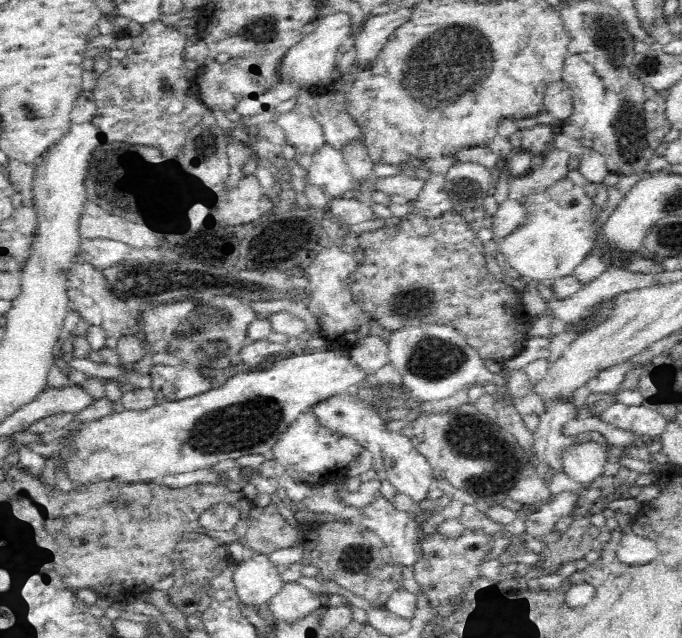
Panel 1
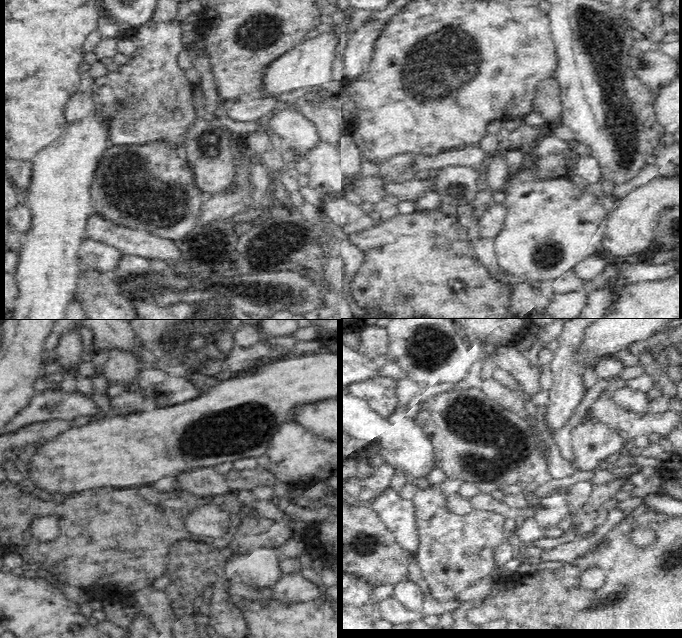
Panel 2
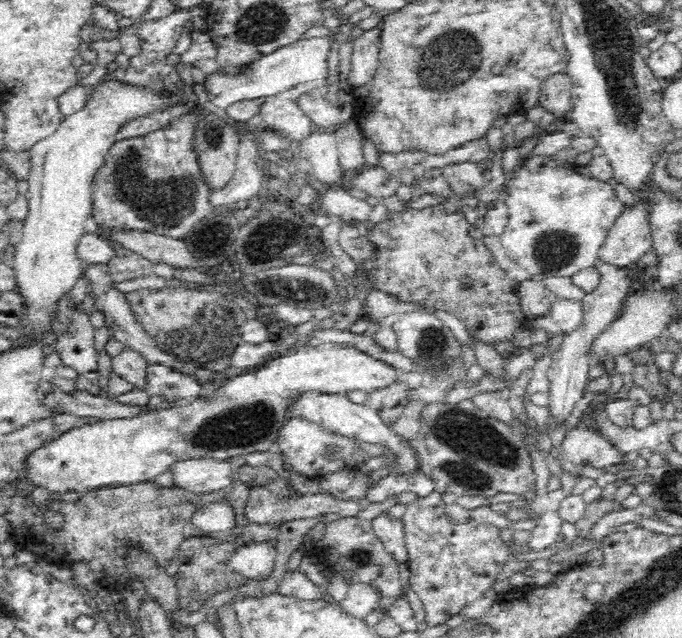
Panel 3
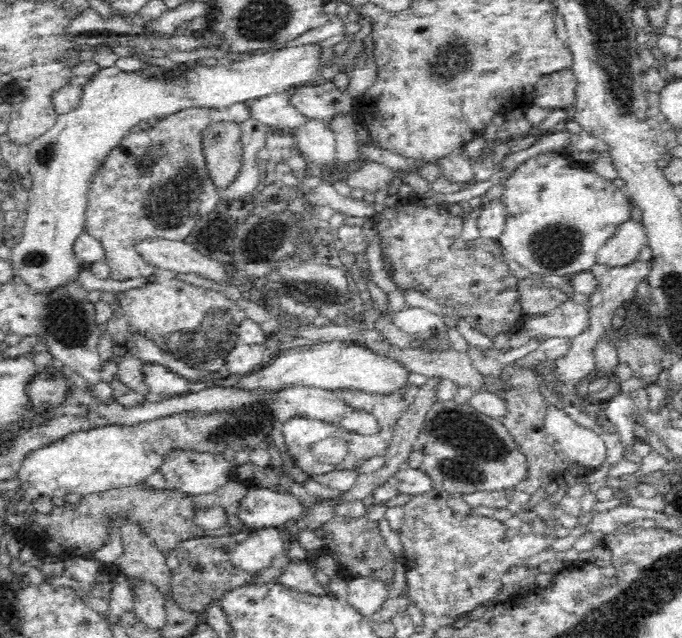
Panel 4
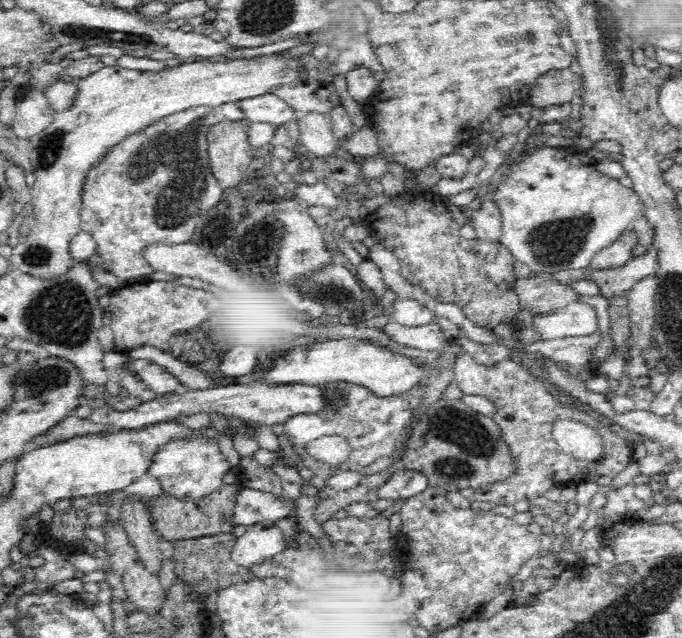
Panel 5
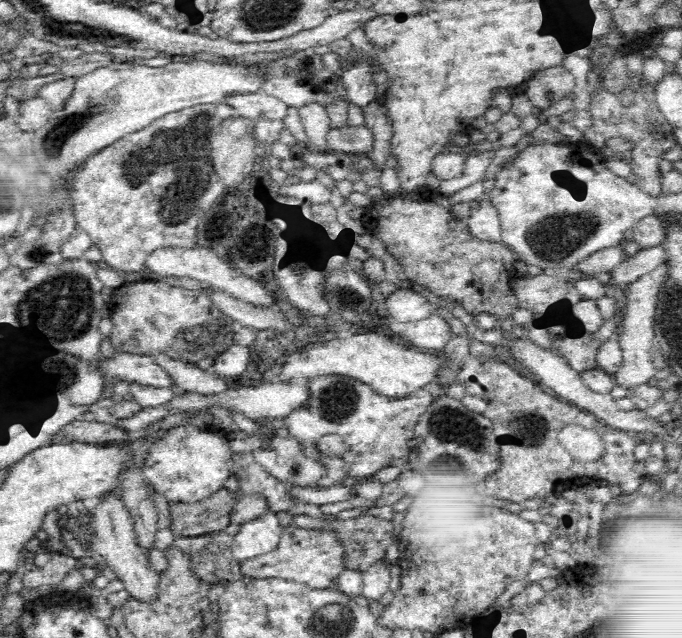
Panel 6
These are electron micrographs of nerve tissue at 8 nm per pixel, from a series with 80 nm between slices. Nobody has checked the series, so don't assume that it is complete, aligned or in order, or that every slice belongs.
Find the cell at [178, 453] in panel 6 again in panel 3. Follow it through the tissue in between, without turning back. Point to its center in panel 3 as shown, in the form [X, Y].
[193, 475]

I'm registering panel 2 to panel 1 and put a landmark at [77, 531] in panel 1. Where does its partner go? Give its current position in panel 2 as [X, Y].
[68, 536]

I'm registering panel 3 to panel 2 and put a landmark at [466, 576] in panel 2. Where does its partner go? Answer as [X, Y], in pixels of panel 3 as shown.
[460, 590]

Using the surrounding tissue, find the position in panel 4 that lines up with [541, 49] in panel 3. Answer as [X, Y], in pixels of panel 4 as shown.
[541, 49]

